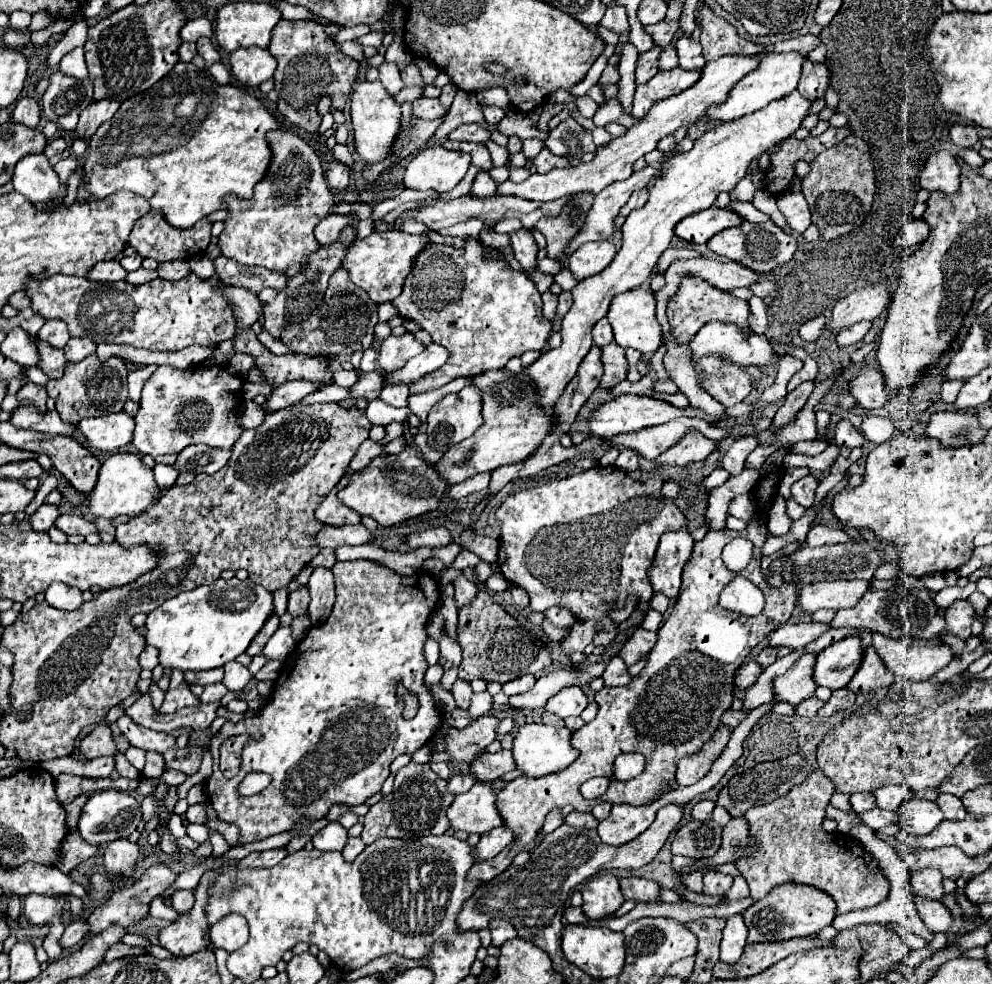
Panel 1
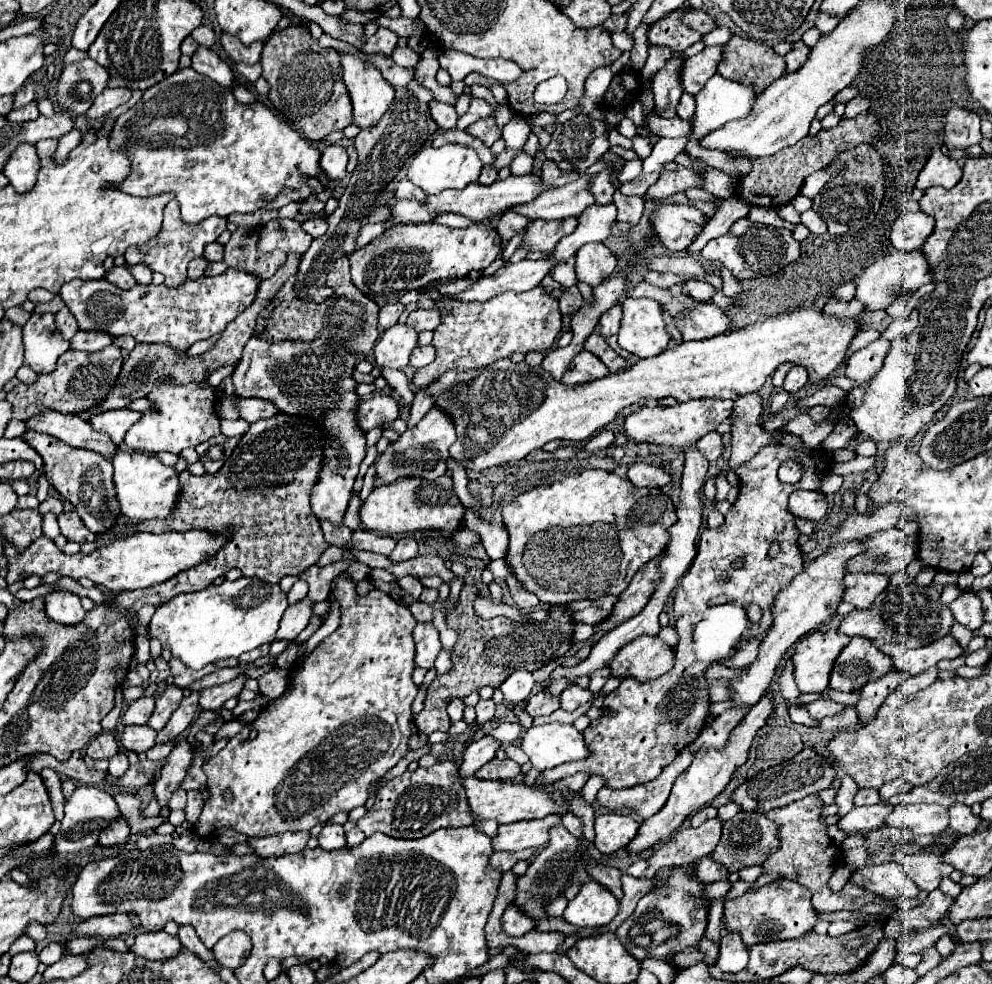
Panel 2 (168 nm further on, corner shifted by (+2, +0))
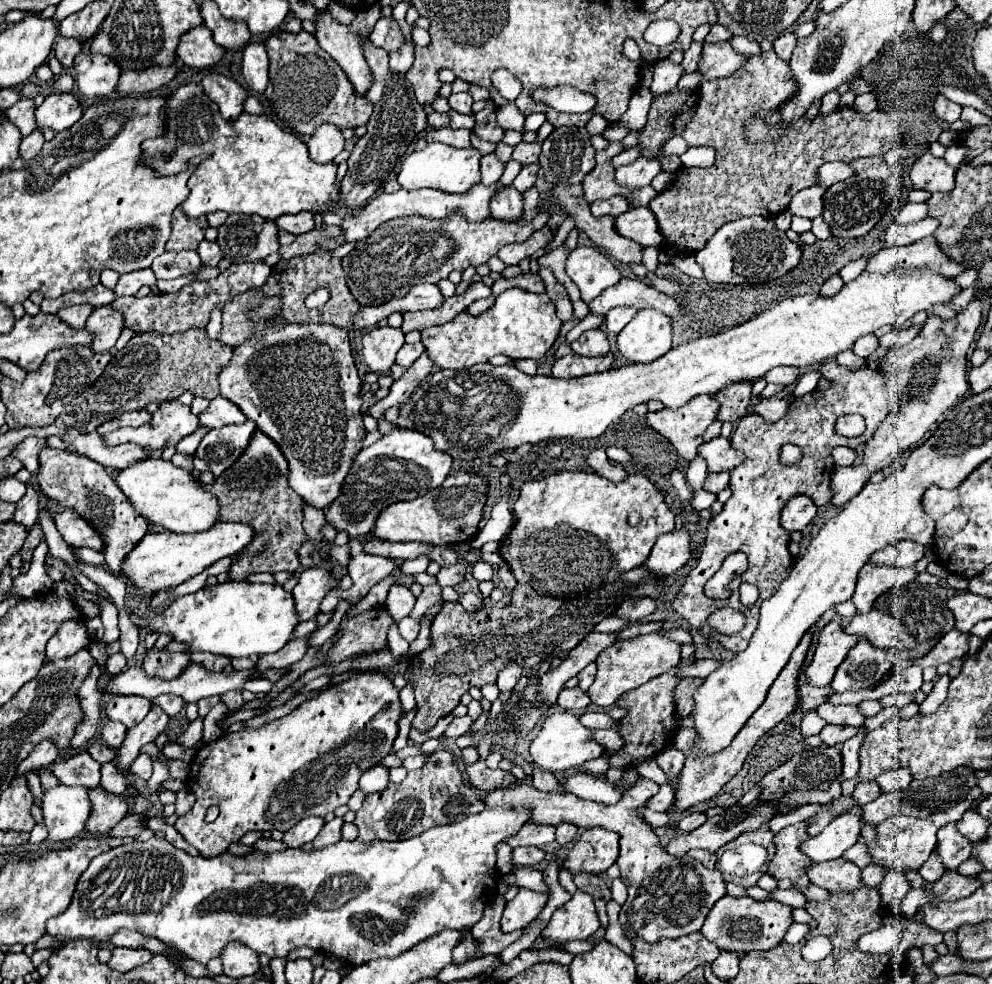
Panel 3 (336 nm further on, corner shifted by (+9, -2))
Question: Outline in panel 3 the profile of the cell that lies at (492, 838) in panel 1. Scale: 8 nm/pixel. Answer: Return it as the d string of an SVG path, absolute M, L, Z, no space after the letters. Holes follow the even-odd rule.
M524 824L516 834L512 834L506 844L510 844L512 848L516 846L536 846L536 848L544 848L548 844L554 842L554 832L556 826L544 826L544 824Z

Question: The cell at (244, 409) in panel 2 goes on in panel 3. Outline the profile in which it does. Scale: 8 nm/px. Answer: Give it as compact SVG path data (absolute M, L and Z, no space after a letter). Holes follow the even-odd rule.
M216 396L210 402L210 406L200 414L200 426L208 426L208 428L222 428L226 424L242 424L244 420L246 420L244 412L240 412L240 408L236 408L236 404L232 404L224 396Z

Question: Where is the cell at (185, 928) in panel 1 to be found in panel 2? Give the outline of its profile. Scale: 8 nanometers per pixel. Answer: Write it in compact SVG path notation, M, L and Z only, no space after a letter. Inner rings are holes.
M141 932L139 936L135 936L135 944L131 946L131 952L139 958L163 960L163 958L171 958L173 954L177 954L179 948L181 948L179 938L173 938L165 932L159 932L159 934Z

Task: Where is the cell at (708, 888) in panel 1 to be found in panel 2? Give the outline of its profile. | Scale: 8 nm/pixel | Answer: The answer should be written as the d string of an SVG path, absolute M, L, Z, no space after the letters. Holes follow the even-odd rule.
M703 856L697 860L697 874L699 878L703 878L703 882L717 882L729 878L727 868L721 862L713 860L711 856Z

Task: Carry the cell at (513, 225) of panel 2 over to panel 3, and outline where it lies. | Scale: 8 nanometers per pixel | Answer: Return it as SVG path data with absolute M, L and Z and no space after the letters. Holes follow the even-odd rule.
M512 186L502 188L492 198L490 212L492 212L494 220L504 220L504 222L518 220L522 216L522 194Z

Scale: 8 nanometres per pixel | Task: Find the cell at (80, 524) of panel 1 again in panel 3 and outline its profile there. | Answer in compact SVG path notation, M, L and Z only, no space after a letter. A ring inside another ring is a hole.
M64 510L60 514L54 516L56 528L62 534L62 538L68 542L68 546L72 548L94 548L94 550L102 550L102 540L98 536L98 532L94 532L94 528L78 516L78 512L74 510Z

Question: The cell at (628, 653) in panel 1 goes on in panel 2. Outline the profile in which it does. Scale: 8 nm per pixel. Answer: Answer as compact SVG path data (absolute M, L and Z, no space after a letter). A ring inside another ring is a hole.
M637 636L629 644L619 650L611 662L611 676L619 678L635 678L639 682L649 682L665 672L669 672L675 664L673 648L667 646L657 636ZM623 662L623 668L617 666Z

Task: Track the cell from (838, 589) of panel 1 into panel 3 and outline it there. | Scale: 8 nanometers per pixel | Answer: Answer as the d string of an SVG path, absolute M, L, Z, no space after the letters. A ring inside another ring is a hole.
M872 562L864 564L864 568L858 572L856 592L852 596L852 602L860 614L870 612L874 600L898 586L906 586L910 580L916 578L914 568L896 568L896 566L876 566Z

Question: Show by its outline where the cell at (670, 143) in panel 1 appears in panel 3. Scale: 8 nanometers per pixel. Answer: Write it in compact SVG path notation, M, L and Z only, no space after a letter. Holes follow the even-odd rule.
M692 42L690 50L684 52L684 60L682 60L682 70L684 74L690 74L690 72L696 72L696 66L698 66L698 60L700 60L700 52L702 52L702 44L696 44Z

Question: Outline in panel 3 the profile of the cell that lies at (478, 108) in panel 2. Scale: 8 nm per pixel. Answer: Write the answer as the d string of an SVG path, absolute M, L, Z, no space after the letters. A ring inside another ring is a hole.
M460 92L460 94L450 94L448 96L448 104L450 108L454 108L460 114L472 114L472 96L468 92Z

